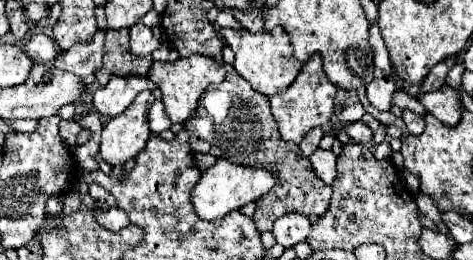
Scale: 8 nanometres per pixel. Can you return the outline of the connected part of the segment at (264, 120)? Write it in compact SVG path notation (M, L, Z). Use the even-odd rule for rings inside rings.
M228 68L226 80L210 87L201 96L197 109L200 109L198 112L204 112L204 116L194 116L192 122L184 124L184 128L190 130L192 150L212 154L216 158L224 158L240 166L264 168L276 176L278 184L274 184L274 188L262 200L256 200L254 222L258 226L258 232L272 230L274 220L288 212L322 216L328 210L332 188L320 182L312 168L312 162L302 154L298 144L284 142L280 138L278 126L270 112L268 98L262 96L262 104L252 104L256 100L252 96L254 89L251 85L239 86L238 83L233 83L240 82L242 78L232 68Z

